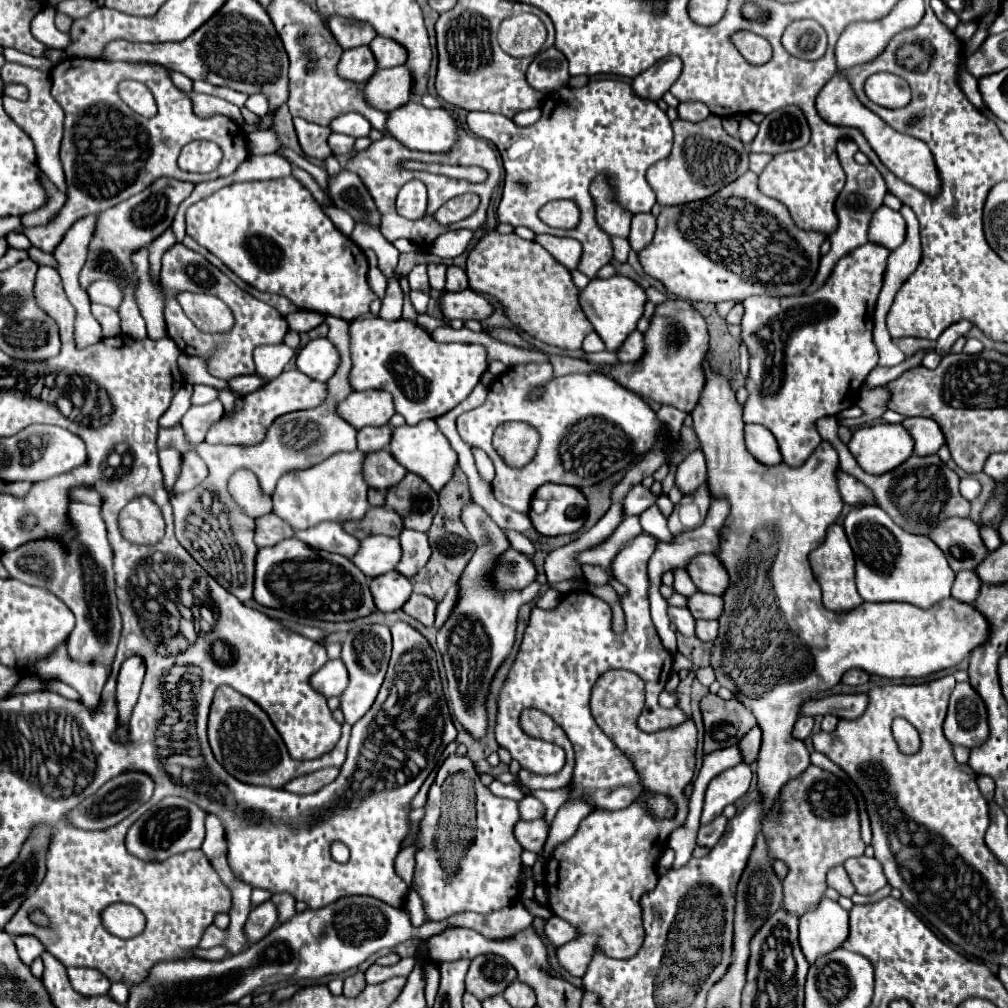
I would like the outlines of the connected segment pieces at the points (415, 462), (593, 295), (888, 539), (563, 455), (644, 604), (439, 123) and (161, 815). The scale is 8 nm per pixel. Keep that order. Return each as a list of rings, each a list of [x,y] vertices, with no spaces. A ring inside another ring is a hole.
[[[420,421],[418,425],[410,427],[410,425],[402,425],[398,429],[394,429],[394,439],[390,443],[390,453],[396,457],[396,461],[400,465],[404,465],[410,473],[420,475],[424,481],[430,483],[430,487],[434,491],[440,491],[454,475],[454,469],[458,465],[458,455],[456,451],[450,447],[448,439],[444,437],[444,433],[438,429],[436,421]]]
[[[614,275],[610,279],[594,279],[580,295],[580,305],[584,313],[588,313],[588,319],[594,325],[594,331],[606,343],[606,351],[612,351],[612,353],[618,351],[624,339],[636,329],[640,317],[644,315],[646,301],[648,297],[644,287],[622,275]]]
[[[854,507],[844,519],[844,531],[856,555],[856,585],[864,601],[908,601],[926,609],[950,597],[956,573],[930,537],[904,531],[880,507]]]
[[[550,363],[510,367],[492,381],[484,405],[462,413],[456,423],[462,441],[486,451],[492,459],[496,467],[496,477],[492,481],[494,497],[524,515],[530,511],[534,491],[544,483],[572,485],[578,489],[592,487],[624,469],[634,459],[646,455],[656,441],[656,433],[662,429],[656,413],[646,405],[646,401],[614,379],[596,371],[554,377]],[[538,385],[546,385],[544,395],[532,401],[530,391]],[[506,421],[528,423],[540,435],[536,457],[520,469],[492,457],[492,433]]]
[[[638,535],[632,543],[628,543],[628,547],[624,547],[624,551],[620,551],[620,555],[616,555],[612,563],[614,579],[624,583],[630,591],[626,597],[622,597],[626,623],[622,633],[612,631],[612,609],[608,603],[586,591],[566,593],[560,605],[550,611],[534,607],[518,657],[500,693],[496,717],[498,745],[508,749],[512,759],[516,759],[522,769],[534,773],[550,771],[550,745],[526,735],[518,725],[520,711],[526,707],[548,713],[566,731],[576,753],[574,775],[570,781],[572,791],[568,801],[584,799],[592,805],[592,809],[620,811],[644,795],[640,775],[632,761],[614,745],[610,737],[604,735],[590,713],[590,691],[600,675],[610,669],[628,669],[644,679],[645,704],[638,717],[638,727],[646,733],[678,727],[690,719],[682,709],[664,709],[658,703],[658,695],[670,677],[674,655],[662,645],[650,619],[646,565],[654,549],[654,537]]]
[[[414,99],[390,113],[388,131],[408,149],[424,151],[424,153],[448,153],[458,141],[458,123],[450,115],[450,111],[446,111],[444,107],[426,109],[422,103],[416,103]]]
[[[164,797],[158,805],[148,809],[128,831],[126,849],[144,861],[164,861],[188,849],[200,849],[204,843],[206,811],[184,797]]]

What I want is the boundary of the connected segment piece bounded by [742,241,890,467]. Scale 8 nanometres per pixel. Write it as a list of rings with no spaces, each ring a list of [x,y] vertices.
[[[868,241],[866,245],[844,255],[836,263],[828,281],[810,295],[756,295],[744,301],[746,311],[742,317],[742,341],[750,351],[750,375],[746,379],[750,397],[744,405],[744,423],[768,427],[778,441],[784,463],[790,467],[800,467],[822,441],[816,431],[816,421],[820,417],[838,415],[846,407],[854,405],[862,383],[878,365],[878,349],[872,341],[872,319],[874,305],[882,289],[888,255],[890,249]]]

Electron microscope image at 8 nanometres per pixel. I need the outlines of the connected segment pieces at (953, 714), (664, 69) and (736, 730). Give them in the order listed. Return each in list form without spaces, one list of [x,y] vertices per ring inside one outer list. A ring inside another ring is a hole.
[[[970,683],[956,685],[944,721],[944,735],[950,743],[964,747],[978,747],[988,739],[986,705]]]
[[[678,56],[660,59],[660,63],[634,77],[632,81],[632,91],[636,91],[634,95],[650,101],[660,101],[662,95],[680,77],[680,69],[682,69],[682,61]]]
[[[704,695],[700,701],[704,717],[704,753],[736,745],[754,725],[756,717],[738,701],[724,701],[718,695]]]

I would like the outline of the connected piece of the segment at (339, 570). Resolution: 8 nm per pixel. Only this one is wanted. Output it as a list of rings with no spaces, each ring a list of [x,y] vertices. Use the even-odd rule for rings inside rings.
[[[296,537],[258,551],[254,599],[264,607],[320,621],[354,621],[376,611],[368,579],[350,559],[308,547]]]

